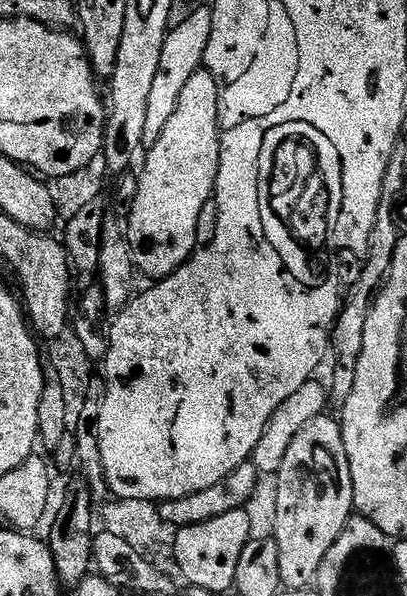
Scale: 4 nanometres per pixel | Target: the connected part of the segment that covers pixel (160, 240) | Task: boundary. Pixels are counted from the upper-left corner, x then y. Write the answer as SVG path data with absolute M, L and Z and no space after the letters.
M198 69L189 77L188 84L181 89L179 102L172 118L168 120L156 144L145 151L146 163L138 174L138 191L136 200L129 203L130 227L125 227L125 236L134 258L134 265L150 277L150 280L167 278L172 272L181 268L190 255L194 253L198 242L196 228L199 223L200 210L214 196L214 185L220 168L220 123L218 120L218 85L209 70Z

